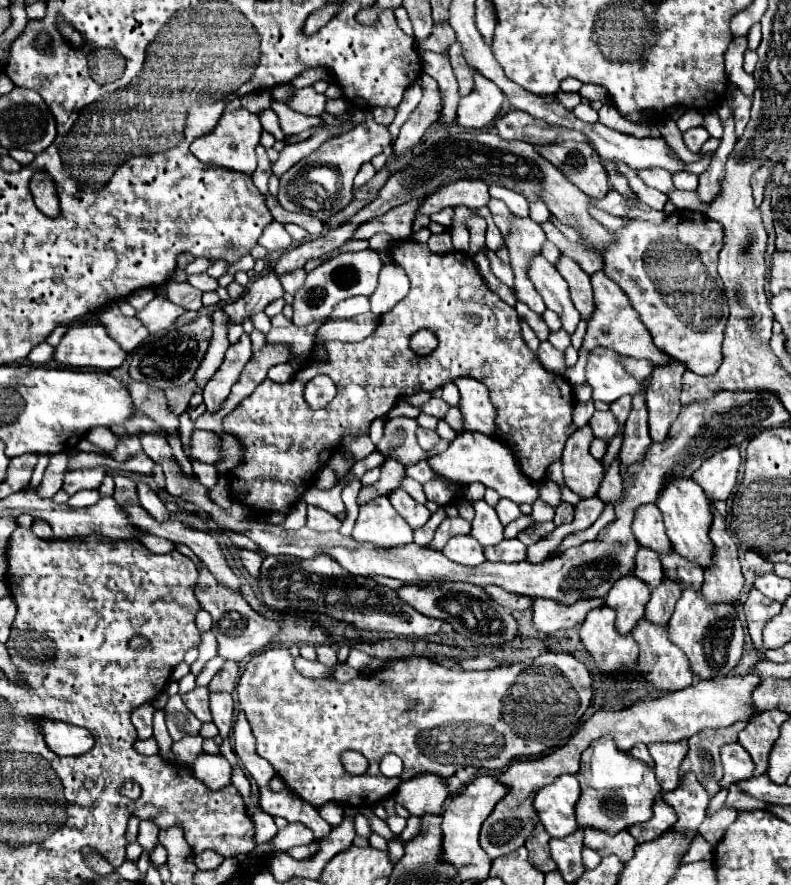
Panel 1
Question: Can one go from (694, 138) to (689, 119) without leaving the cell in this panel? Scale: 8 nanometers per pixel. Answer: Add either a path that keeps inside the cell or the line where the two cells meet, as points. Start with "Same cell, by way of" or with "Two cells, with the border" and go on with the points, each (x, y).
Two cells, with the border (682, 132), (688, 131), (693, 127), (702, 126)

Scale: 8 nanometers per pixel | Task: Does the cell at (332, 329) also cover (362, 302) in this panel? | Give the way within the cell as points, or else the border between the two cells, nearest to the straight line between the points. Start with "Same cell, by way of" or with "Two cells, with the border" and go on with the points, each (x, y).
Two cells, with the border (327, 320), (351, 319), (351, 317), (369, 312), (370, 310)

